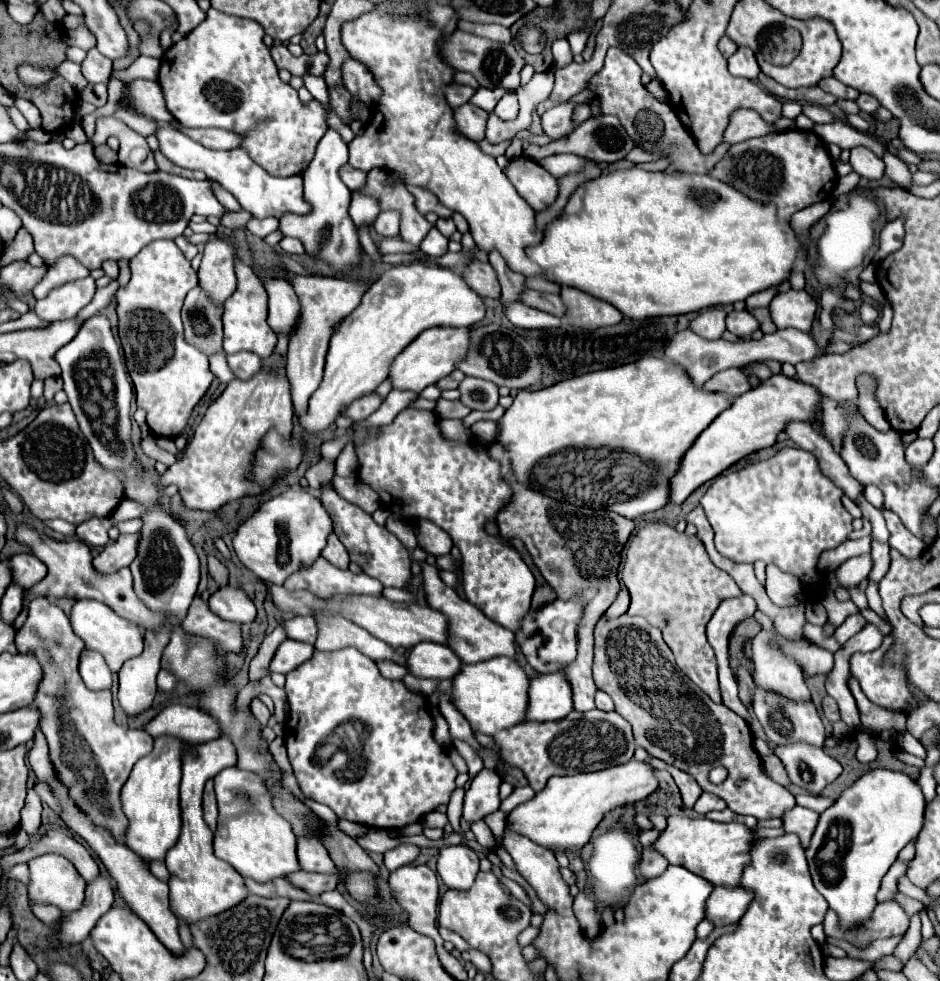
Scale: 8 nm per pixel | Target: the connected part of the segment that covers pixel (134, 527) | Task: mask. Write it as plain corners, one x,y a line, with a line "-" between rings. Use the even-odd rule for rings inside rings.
135,518
120,522
115,526
119,528
121,534
134,534
140,531
141,527
143,526
143,522
140,518

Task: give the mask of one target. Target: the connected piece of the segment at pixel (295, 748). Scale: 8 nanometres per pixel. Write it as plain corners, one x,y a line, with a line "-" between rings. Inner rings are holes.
356,648
336,652
314,650
310,660
286,674
284,690
290,704
290,718
284,724
284,742
294,776
306,798
330,806
344,820
382,830
400,830
420,822
438,806
448,806
456,790
454,780
458,772
446,750
432,738
434,722
422,694
410,692
398,680
382,678
376,664
-
356,724
362,724
362,734
348,740

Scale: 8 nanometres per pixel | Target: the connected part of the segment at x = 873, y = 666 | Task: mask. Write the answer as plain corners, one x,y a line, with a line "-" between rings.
886,636
878,650
868,654
854,654
850,662
850,672
874,704
888,710
908,712
914,706
916,698
906,682
904,670
884,664
884,654
890,644
892,636

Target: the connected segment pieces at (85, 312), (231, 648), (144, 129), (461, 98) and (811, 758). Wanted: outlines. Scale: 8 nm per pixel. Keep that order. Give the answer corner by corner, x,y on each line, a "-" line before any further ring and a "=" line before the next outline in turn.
112,280
106,288
100,288
100,290
94,294
92,302
78,313
78,320
86,320
86,318
90,318
92,314
100,312
100,310
110,302
110,298
114,296
114,292
116,292
116,290
118,290
118,280
=
196,598
182,622
182,628
188,634
198,634
204,638
212,638
218,644
220,652
234,652
238,654
242,650
242,636
240,636
240,624
226,622
210,612
208,604
200,598
=
118,110
114,116
116,116
118,120
122,120
124,124
128,124
128,126
130,126
134,132
138,132
138,134
142,134
142,136
150,136
150,134
154,132
154,126
152,126
148,120
144,120
144,118
138,118
138,116
130,114
130,112
=
450,84
450,86
446,88
446,100
448,100
448,104
450,104
452,108
456,108
456,106
460,106
460,104
468,102
468,100
470,100
470,96
472,96
474,92
476,92
476,90
474,90
474,88
470,88
470,86
=
798,742
788,746
776,746
774,752
784,762
788,778
814,796
820,796
824,788
834,782
842,772
838,760
828,756
822,748
810,744

